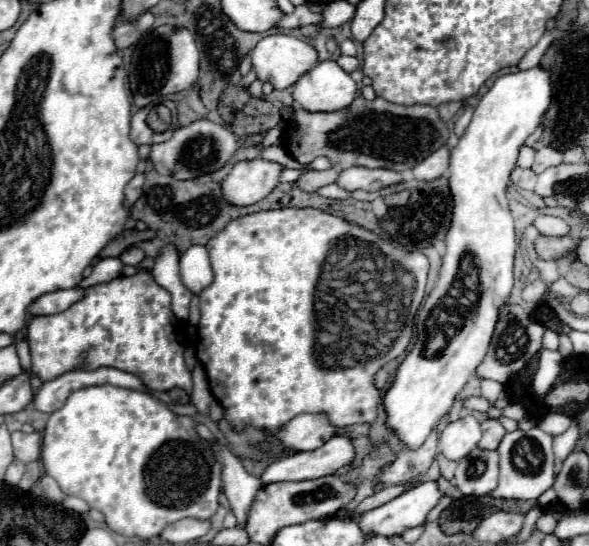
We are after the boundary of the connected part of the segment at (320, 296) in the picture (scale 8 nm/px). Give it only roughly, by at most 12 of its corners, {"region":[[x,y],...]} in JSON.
{"region":[[319,209],[231,221],[199,295],[235,431],[373,423],[427,257]]}

